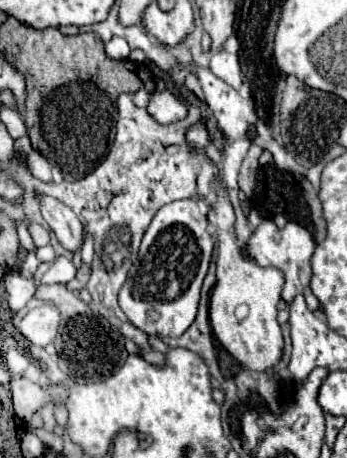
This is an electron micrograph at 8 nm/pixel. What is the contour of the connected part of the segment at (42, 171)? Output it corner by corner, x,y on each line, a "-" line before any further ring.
31,151
27,155
27,165
35,177
39,177
43,181
51,181
51,165
45,161
45,157
39,151

